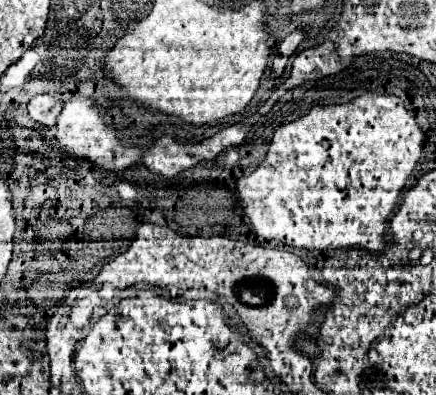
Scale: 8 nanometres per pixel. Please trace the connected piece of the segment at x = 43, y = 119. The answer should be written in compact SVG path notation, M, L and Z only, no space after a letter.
M36 95L30 103L28 103L28 115L34 123L52 129L56 125L56 117L62 111L62 101L58 101L56 97L50 95Z

